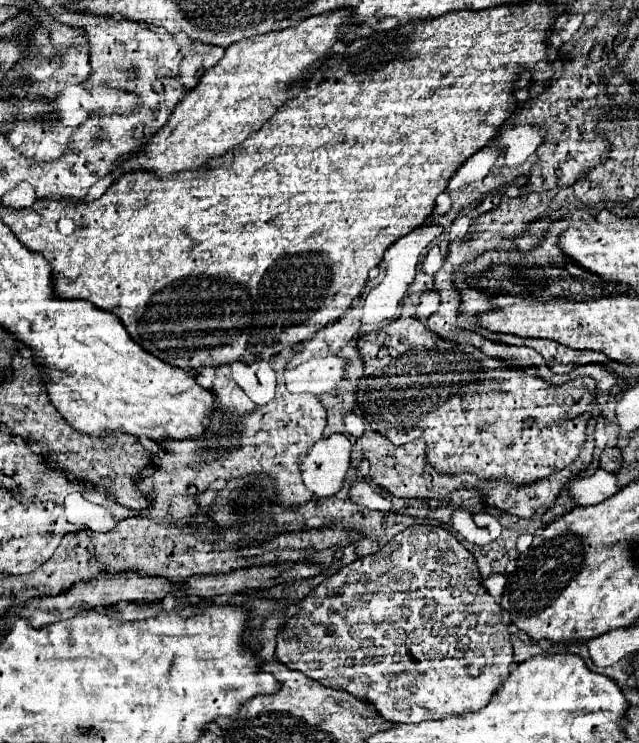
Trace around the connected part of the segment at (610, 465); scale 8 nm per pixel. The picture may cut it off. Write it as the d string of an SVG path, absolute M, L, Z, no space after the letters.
M616 447L604 449L604 453L602 453L602 457L600 457L600 467L614 473L614 471L620 467L620 461L622 461L620 449L616 449Z

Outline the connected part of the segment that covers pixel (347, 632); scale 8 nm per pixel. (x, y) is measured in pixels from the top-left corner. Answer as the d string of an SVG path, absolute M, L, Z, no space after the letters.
M414 525L414 527L408 527L406 531L398 533L388 545L384 545L374 555L368 555L364 559L358 559L358 561L342 567L334 575L326 577L318 587L314 587L298 603L296 615L290 617L288 623L282 627L282 631L278 633L278 637L276 637L276 641L278 641L276 659L280 663L284 663L288 669L300 671L324 687L346 691L346 693L354 695L356 699L372 705L374 711L384 721L390 721L396 725L420 723L420 721L440 719L440 717L448 717L448 715L460 715L460 713L468 713L468 711L478 711L484 705L488 705L494 691L504 683L504 679L510 673L510 665L512 665L514 655L512 655L510 631L508 631L508 625L502 623L502 613L504 611L500 609L500 605L486 593L486 589L482 585L482 575L480 575L478 565L476 565L476 559L468 549L444 527Z

